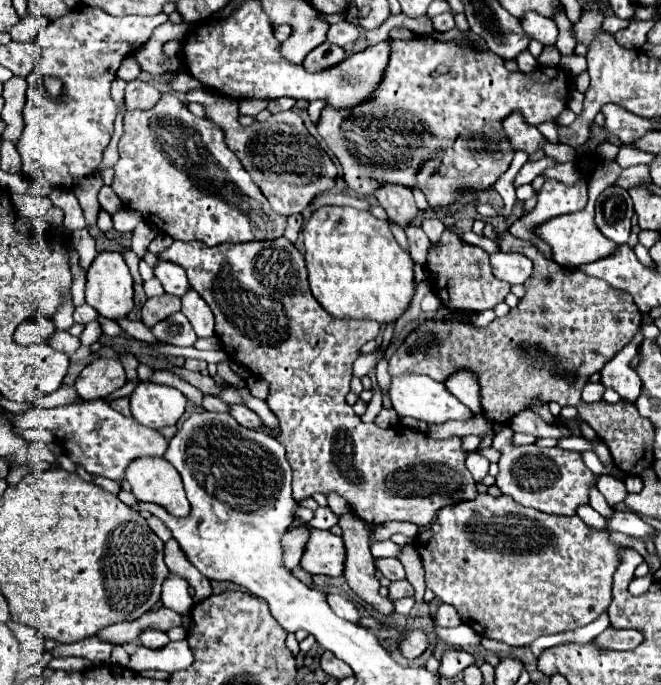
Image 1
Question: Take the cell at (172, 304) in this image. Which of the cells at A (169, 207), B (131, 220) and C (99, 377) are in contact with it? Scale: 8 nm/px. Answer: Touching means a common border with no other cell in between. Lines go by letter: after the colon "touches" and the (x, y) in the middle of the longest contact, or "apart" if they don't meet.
A: apart
B: apart
C: apart

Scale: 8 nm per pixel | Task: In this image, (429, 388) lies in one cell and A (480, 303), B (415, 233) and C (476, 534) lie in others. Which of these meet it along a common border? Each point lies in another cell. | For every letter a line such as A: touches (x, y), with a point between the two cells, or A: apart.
A: apart
B: apart
C: apart

